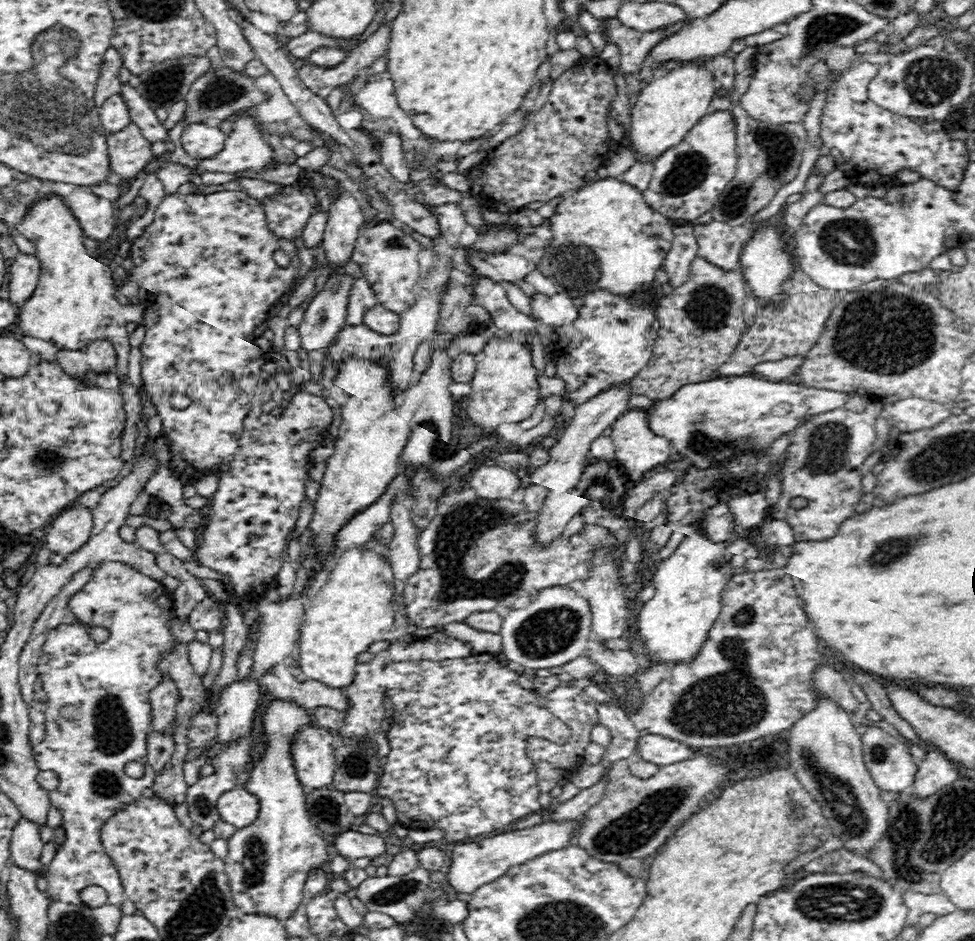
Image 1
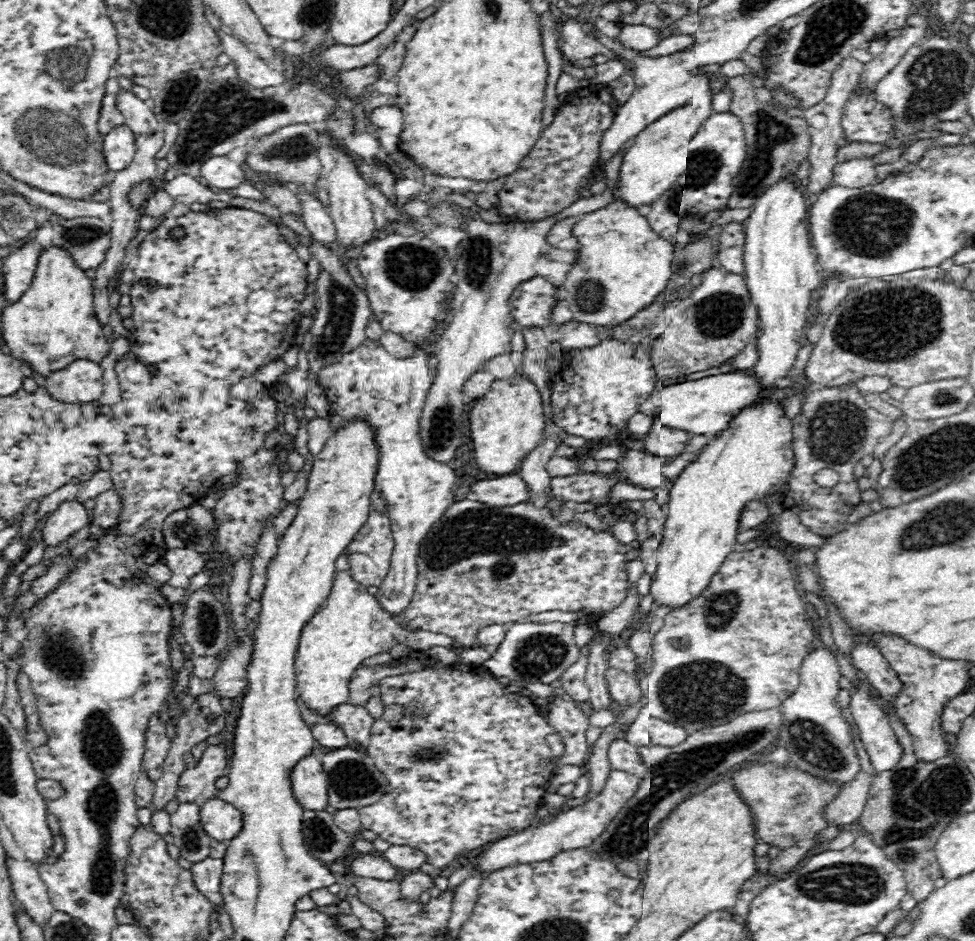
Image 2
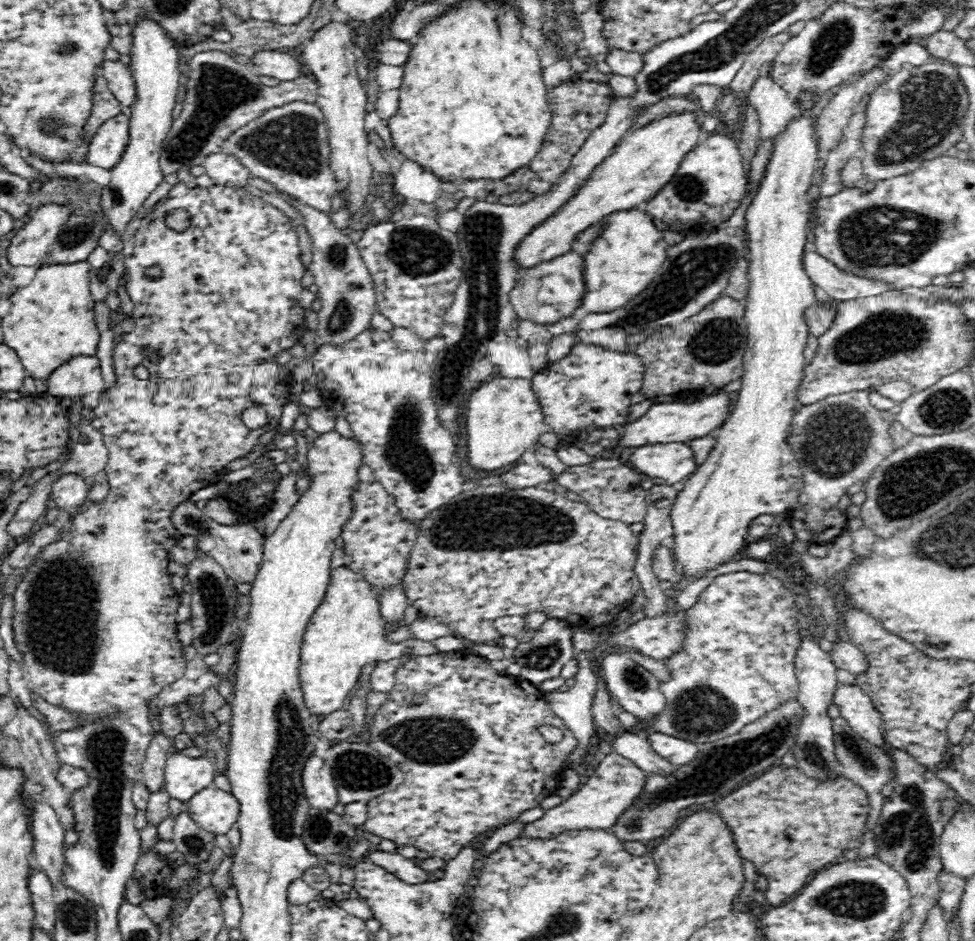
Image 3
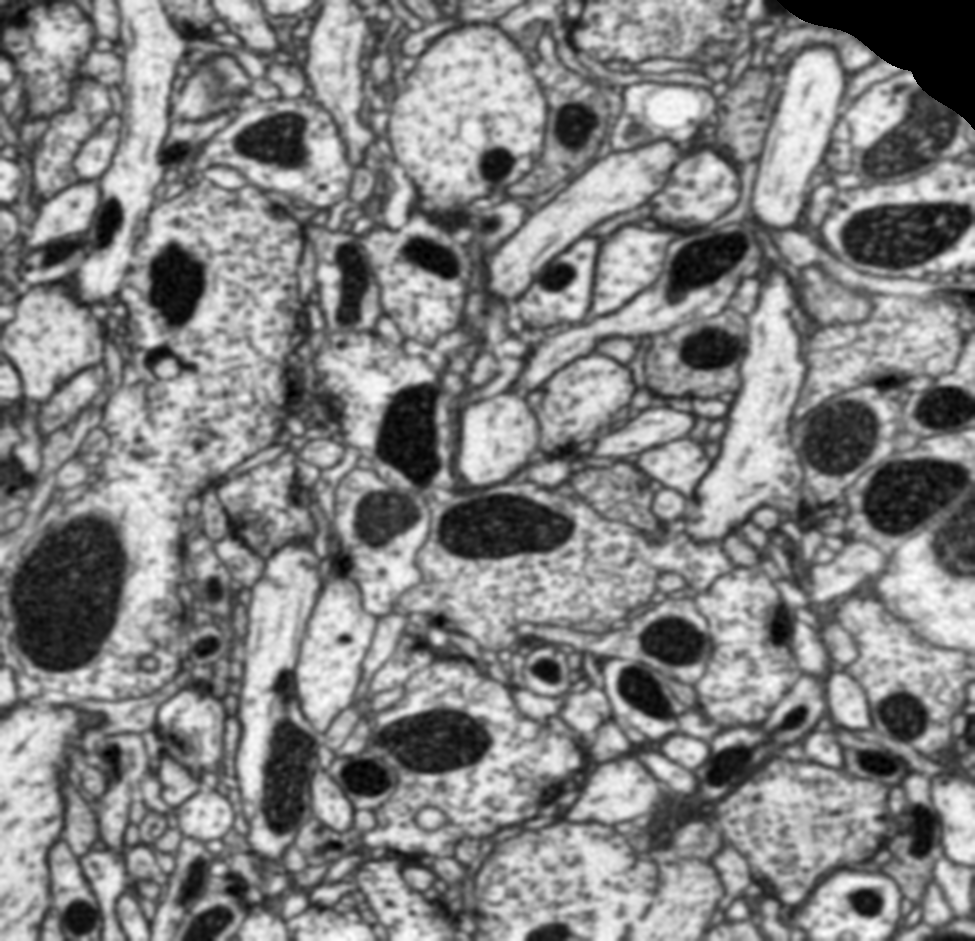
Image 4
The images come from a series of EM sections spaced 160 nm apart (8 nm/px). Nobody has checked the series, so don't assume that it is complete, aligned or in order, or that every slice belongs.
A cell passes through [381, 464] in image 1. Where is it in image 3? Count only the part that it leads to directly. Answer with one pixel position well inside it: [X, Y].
[272, 735]

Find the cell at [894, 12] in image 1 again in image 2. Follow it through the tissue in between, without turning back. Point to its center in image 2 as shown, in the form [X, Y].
[719, 34]

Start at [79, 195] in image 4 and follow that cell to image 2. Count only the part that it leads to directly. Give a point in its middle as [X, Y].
[20, 267]

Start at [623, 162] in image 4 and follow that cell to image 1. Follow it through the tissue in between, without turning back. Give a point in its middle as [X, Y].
[669, 107]

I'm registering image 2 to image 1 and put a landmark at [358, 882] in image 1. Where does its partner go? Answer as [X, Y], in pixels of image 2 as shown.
[346, 892]

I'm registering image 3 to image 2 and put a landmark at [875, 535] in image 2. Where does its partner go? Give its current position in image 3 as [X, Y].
[874, 550]

